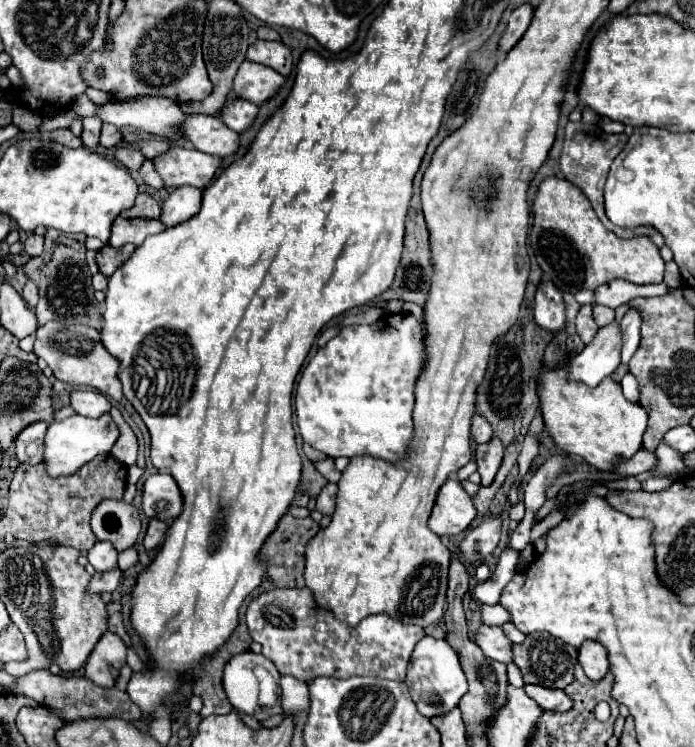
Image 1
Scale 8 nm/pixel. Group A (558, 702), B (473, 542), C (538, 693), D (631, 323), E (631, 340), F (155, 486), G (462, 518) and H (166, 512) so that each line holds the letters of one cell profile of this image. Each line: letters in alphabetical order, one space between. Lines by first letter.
A C
B
D E
F H
G

